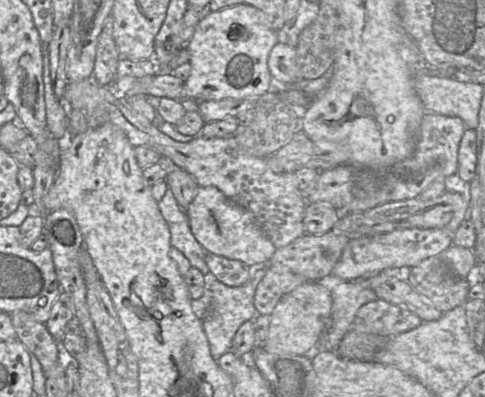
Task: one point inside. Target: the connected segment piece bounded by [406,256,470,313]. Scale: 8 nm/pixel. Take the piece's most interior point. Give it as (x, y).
(432, 278)

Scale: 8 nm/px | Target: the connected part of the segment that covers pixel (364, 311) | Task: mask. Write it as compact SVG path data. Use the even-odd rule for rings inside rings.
M377 299L357 311L351 330L368 335L393 336L412 330L422 322L414 313Z

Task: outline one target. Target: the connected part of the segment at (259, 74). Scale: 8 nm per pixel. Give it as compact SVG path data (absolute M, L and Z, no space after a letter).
M237 4L219 11L208 11L206 10L204 16L198 22L194 34L187 44L187 48L189 51L189 63L191 65L191 72L188 79L184 82L184 92L185 98L180 101L185 101L188 106L192 106L192 104L199 101L208 101L208 100L222 100L224 98L234 98L241 99L249 96L257 96L262 95L269 91L271 88L271 74L268 68L268 57L271 49L278 43L277 38L278 30L274 29L272 24L269 21L268 16L261 11L260 9L253 7L247 4Z

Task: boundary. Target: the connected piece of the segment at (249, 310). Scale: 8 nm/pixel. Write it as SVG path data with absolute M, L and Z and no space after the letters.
M252 265L250 267L250 279L242 286L230 287L218 281L210 272L205 276L204 294L196 302L199 308L199 317L207 336L211 356L215 361L230 351L232 340L239 327L249 320L254 320L257 311L254 306L254 294L258 283L265 275L266 267L264 265Z

